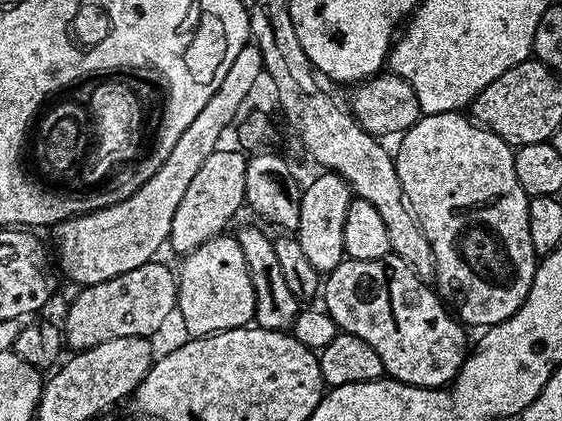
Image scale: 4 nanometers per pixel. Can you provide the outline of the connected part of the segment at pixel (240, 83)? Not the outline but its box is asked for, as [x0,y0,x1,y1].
[54,42,263,288]

